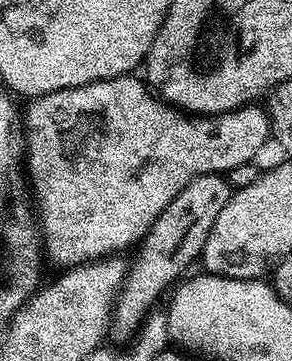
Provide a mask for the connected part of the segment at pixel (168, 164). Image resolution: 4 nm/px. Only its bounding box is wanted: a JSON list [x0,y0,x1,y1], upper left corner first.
[24,74,272,270]

